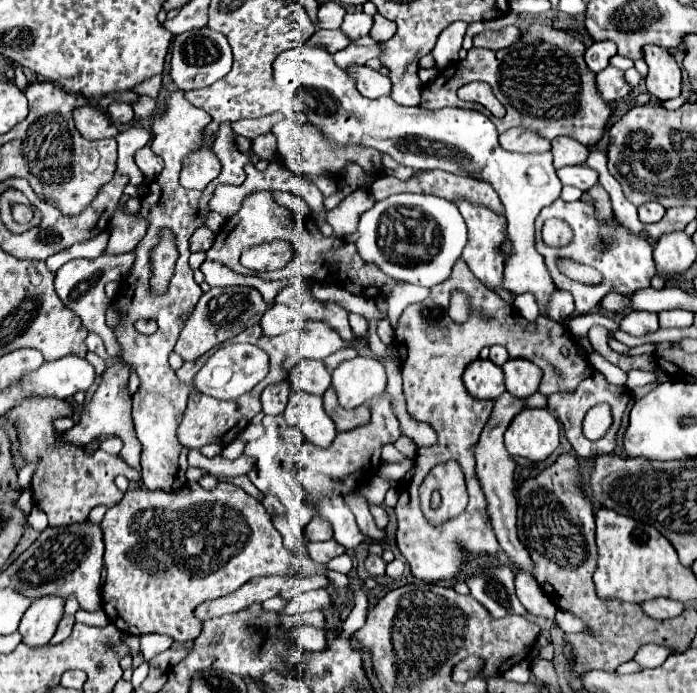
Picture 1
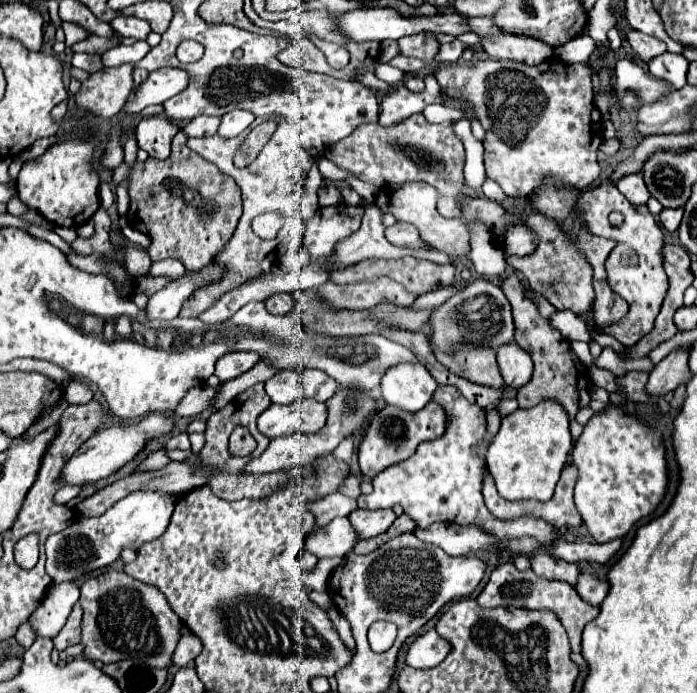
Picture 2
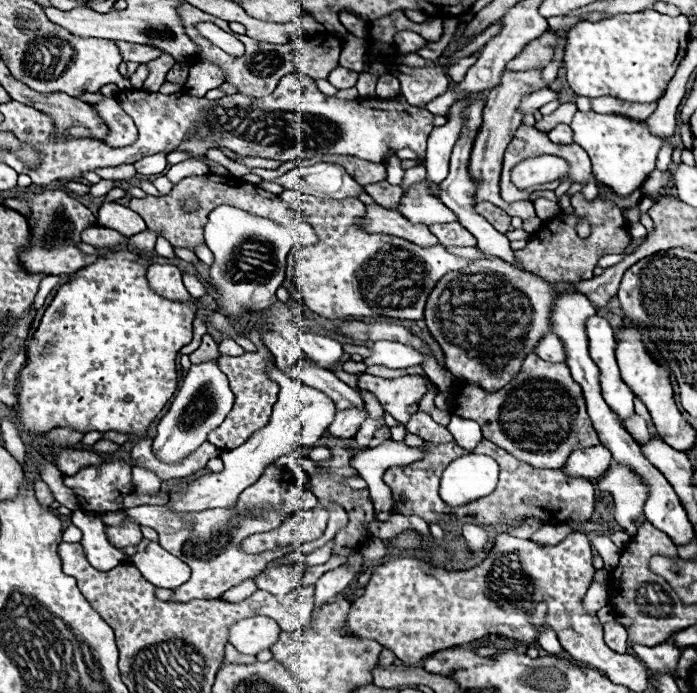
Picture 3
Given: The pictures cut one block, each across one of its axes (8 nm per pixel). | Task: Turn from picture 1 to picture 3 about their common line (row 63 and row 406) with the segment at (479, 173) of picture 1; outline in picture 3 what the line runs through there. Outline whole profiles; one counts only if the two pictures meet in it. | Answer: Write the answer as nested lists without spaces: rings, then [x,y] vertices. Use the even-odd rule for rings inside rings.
[[[280,384],[278,402],[274,404],[270,422],[254,432],[242,446],[222,452],[224,470],[218,474],[206,474],[198,478],[186,494],[172,496],[172,508],[180,512],[198,512],[204,508],[234,508],[236,498],[244,488],[254,484],[266,466],[270,466],[280,456],[286,456],[298,448],[312,448],[326,432],[328,424],[332,424],[336,414],[334,402],[322,392],[306,386],[306,384]]]

